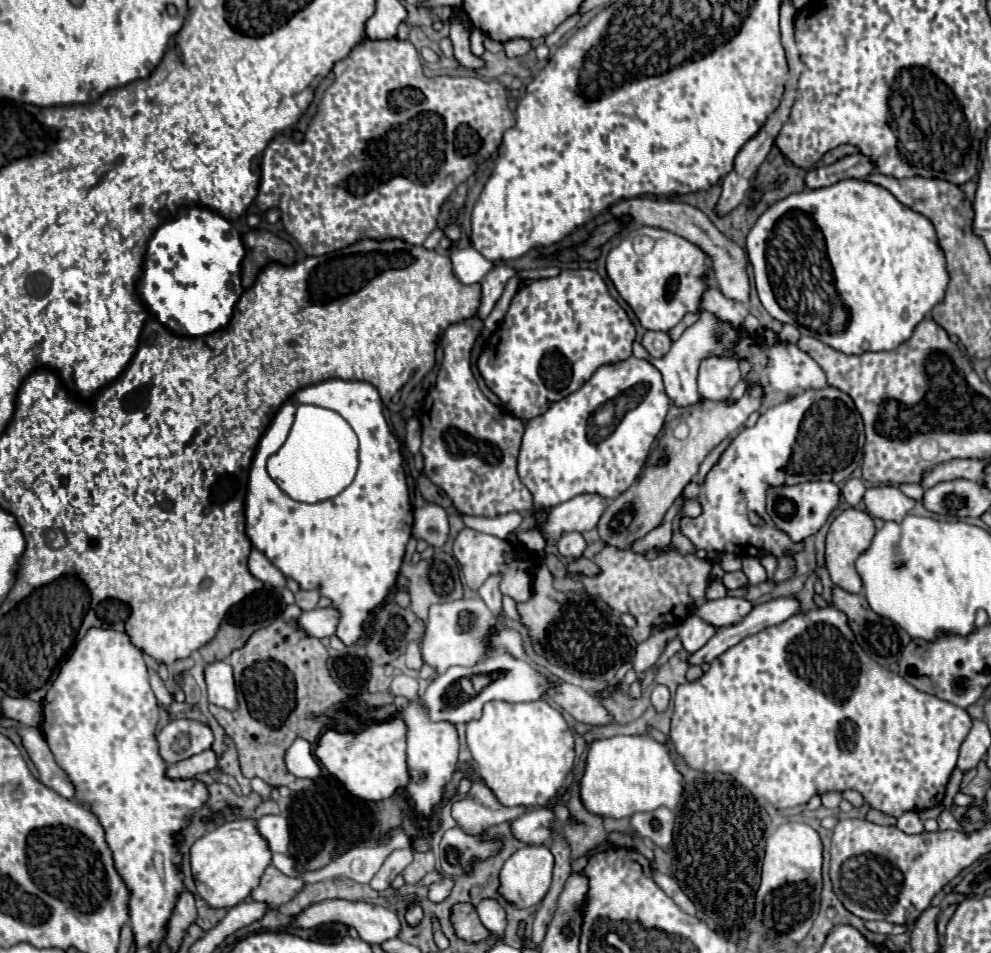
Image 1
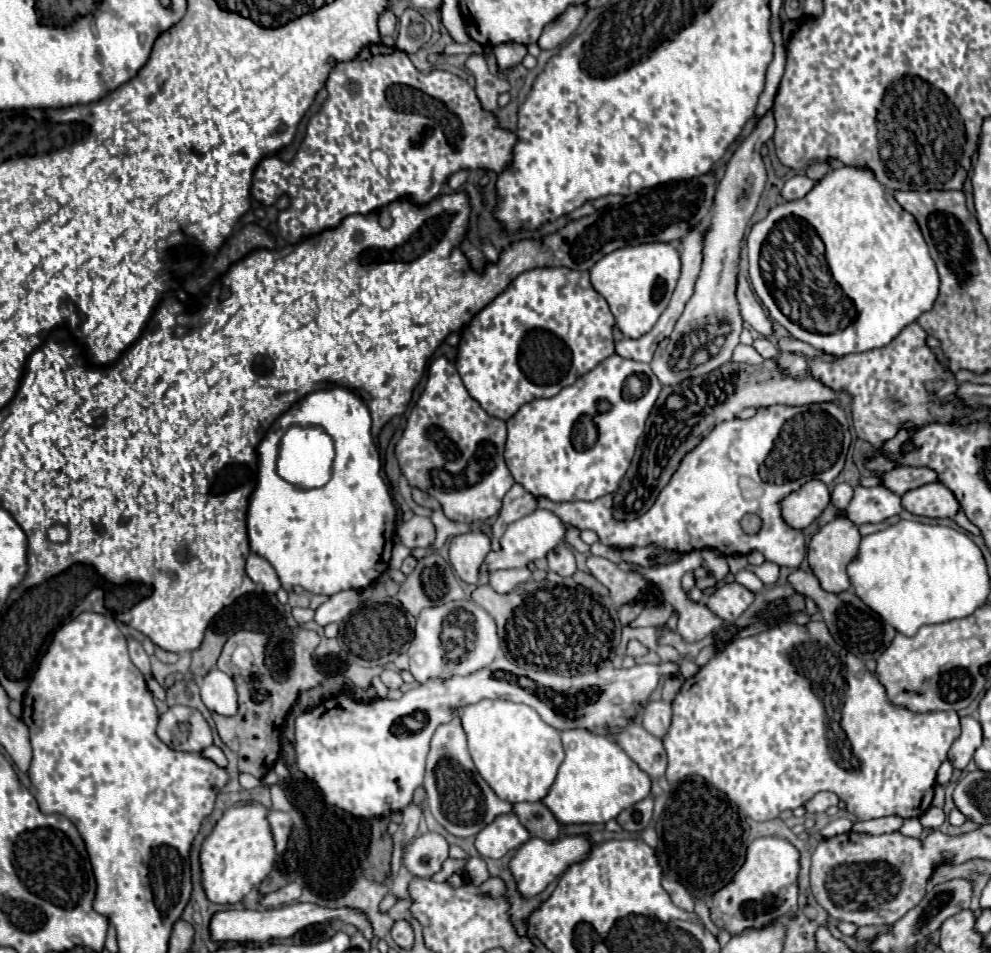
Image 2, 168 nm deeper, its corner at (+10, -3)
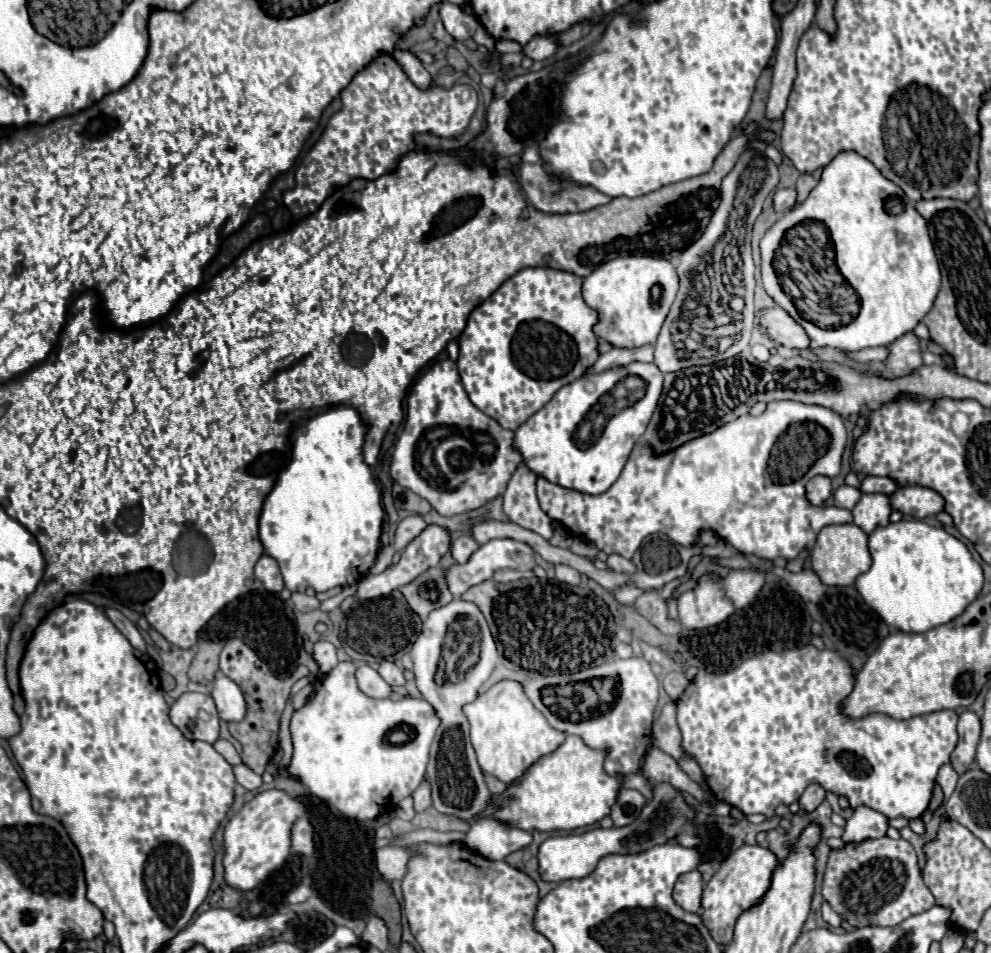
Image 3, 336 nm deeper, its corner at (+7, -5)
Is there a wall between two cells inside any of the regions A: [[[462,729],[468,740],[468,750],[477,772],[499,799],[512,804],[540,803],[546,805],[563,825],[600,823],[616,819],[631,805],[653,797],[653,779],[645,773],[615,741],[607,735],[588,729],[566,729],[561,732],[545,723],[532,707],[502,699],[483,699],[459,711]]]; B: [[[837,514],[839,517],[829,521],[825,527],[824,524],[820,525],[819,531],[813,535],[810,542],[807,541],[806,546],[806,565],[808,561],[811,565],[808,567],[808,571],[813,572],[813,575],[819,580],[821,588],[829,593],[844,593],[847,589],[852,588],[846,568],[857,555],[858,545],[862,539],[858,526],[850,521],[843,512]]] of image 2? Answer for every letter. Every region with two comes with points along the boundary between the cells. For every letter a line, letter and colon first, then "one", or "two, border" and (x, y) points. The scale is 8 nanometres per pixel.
A: two, border (561, 732), (564, 758), (560, 763), (555, 780), (542, 801)
B: one

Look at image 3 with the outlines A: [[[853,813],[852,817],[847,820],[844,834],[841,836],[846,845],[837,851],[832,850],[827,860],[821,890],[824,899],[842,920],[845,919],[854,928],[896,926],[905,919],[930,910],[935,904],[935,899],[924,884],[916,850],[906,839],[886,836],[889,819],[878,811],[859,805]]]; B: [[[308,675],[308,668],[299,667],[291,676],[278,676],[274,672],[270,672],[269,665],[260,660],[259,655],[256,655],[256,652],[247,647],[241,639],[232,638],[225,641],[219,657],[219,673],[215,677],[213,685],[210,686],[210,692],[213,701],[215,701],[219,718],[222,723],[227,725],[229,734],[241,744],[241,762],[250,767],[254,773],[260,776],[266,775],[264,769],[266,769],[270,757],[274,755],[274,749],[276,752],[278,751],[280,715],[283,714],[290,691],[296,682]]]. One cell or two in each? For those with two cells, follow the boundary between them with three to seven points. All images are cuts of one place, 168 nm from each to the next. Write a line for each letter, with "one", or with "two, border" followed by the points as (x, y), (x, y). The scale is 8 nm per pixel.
A: two, border (885, 836), (866, 838), (859, 842), (848, 842), (846, 844)
B: two, border (219, 673), (230, 678), (239, 687), (246, 703), (245, 716), (227, 725)

